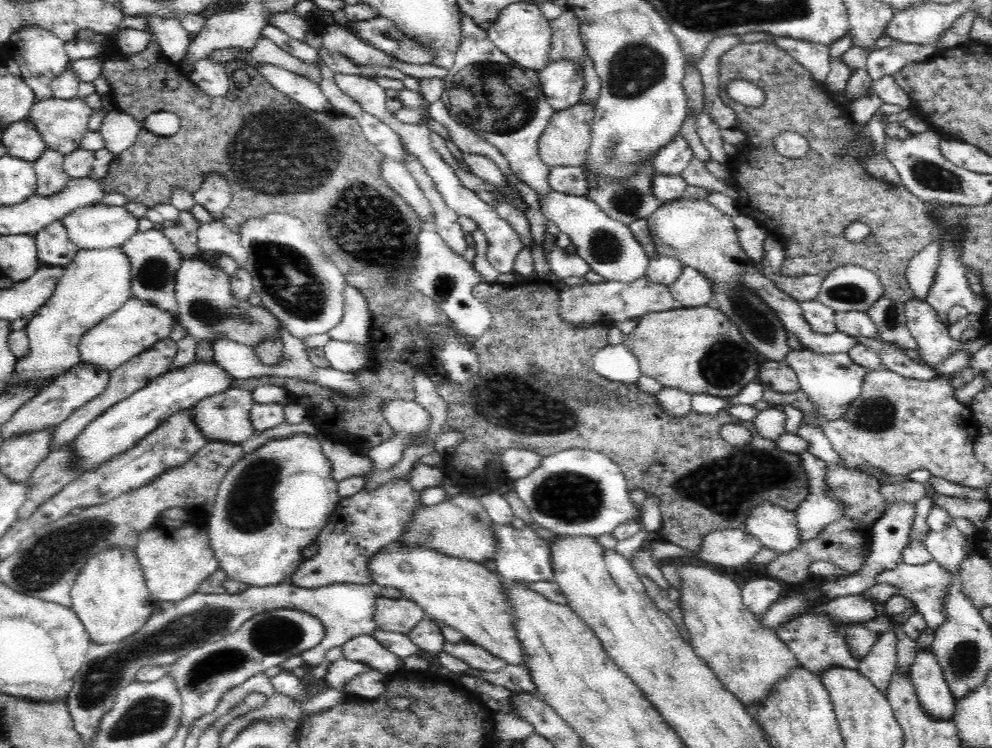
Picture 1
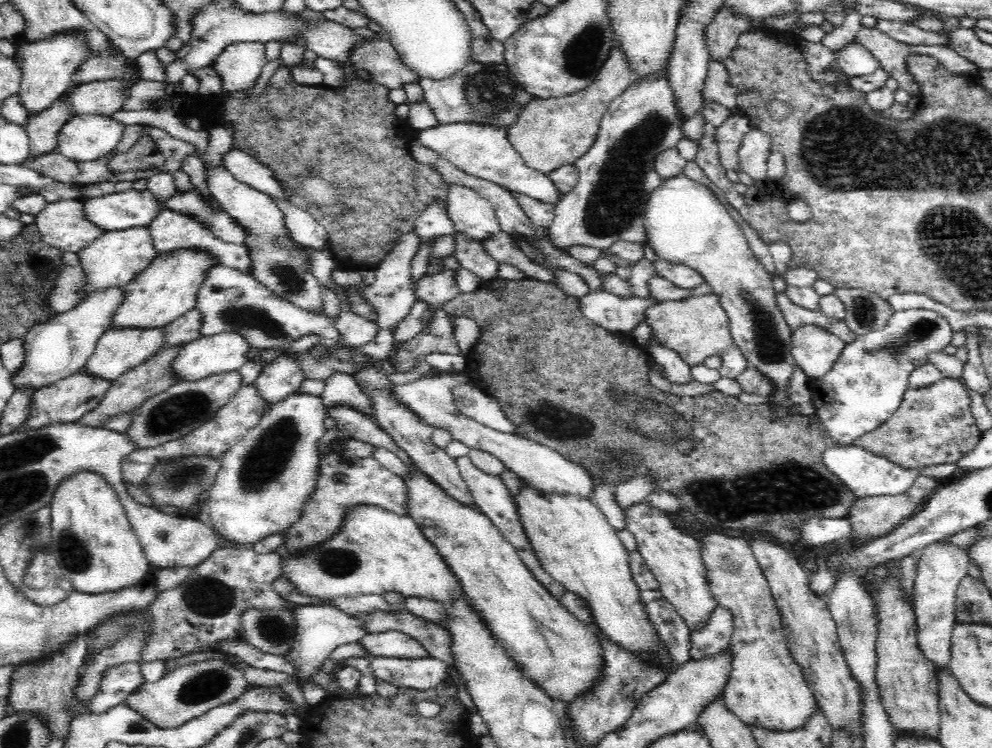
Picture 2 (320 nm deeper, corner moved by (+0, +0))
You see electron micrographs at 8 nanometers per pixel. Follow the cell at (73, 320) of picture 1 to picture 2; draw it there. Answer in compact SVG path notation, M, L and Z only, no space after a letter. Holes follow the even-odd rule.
M146 226L102 233L98 238L82 247L75 255L79 258L82 273L84 273L84 288L81 290L79 302L94 296L94 294L100 294L104 290L126 287L156 258L153 242Z

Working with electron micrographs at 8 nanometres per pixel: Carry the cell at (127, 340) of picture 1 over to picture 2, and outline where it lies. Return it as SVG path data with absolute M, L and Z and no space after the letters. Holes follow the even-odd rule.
M182 249L155 258L133 282L123 287L122 300L111 318L114 330L162 329L195 308L195 298L206 272L217 262L203 250Z

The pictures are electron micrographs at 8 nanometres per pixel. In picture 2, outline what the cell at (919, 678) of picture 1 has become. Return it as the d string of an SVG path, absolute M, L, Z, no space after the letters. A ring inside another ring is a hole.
M936 542L920 551L920 562L914 580L913 611L916 618L918 649L937 670L951 670L952 636L957 623L955 594L958 583L966 576L970 558L960 544Z

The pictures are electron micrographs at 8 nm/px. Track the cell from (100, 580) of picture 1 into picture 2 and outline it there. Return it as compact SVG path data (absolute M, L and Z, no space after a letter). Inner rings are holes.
M82 473L62 482L52 505L51 542L63 578L68 579L73 589L86 594L108 594L140 585L150 577L150 563L145 557L142 545L127 519L123 503L117 497L115 489L99 475Z

